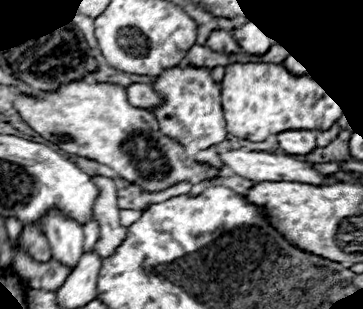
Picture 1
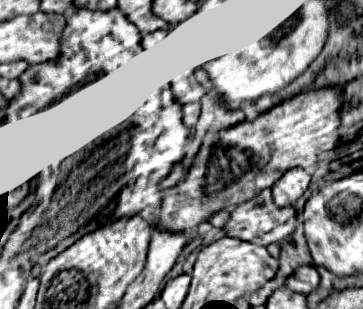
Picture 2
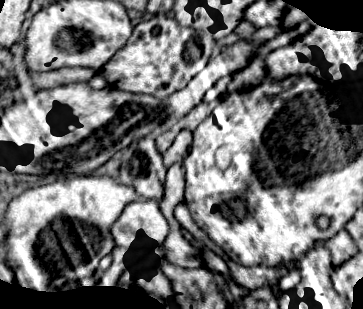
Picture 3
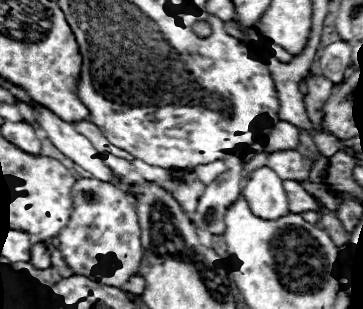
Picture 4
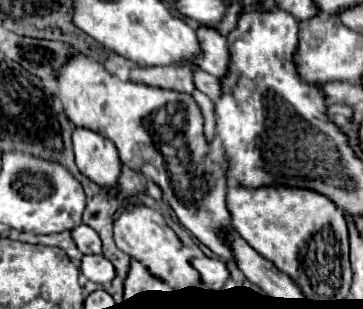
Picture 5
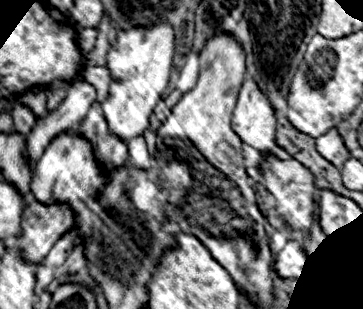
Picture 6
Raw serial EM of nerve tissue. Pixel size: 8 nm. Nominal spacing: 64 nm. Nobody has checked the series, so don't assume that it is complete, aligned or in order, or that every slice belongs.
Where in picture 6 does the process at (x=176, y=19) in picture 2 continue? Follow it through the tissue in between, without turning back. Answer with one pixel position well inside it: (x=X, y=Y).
(x=77, y=102)

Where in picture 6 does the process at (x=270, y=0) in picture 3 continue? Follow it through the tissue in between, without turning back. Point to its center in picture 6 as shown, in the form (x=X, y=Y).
(x=291, y=261)

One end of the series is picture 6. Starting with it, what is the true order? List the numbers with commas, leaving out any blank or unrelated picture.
6, 5, 2, 1, 4, 3

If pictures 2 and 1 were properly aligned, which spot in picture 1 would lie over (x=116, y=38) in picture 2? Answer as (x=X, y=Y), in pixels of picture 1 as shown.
(x=124, y=276)

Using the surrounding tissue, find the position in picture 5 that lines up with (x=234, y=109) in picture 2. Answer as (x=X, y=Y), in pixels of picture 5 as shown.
(x=146, y=73)

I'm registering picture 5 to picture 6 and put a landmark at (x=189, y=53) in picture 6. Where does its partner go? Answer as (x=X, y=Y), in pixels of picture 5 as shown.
(x=96, y=58)

